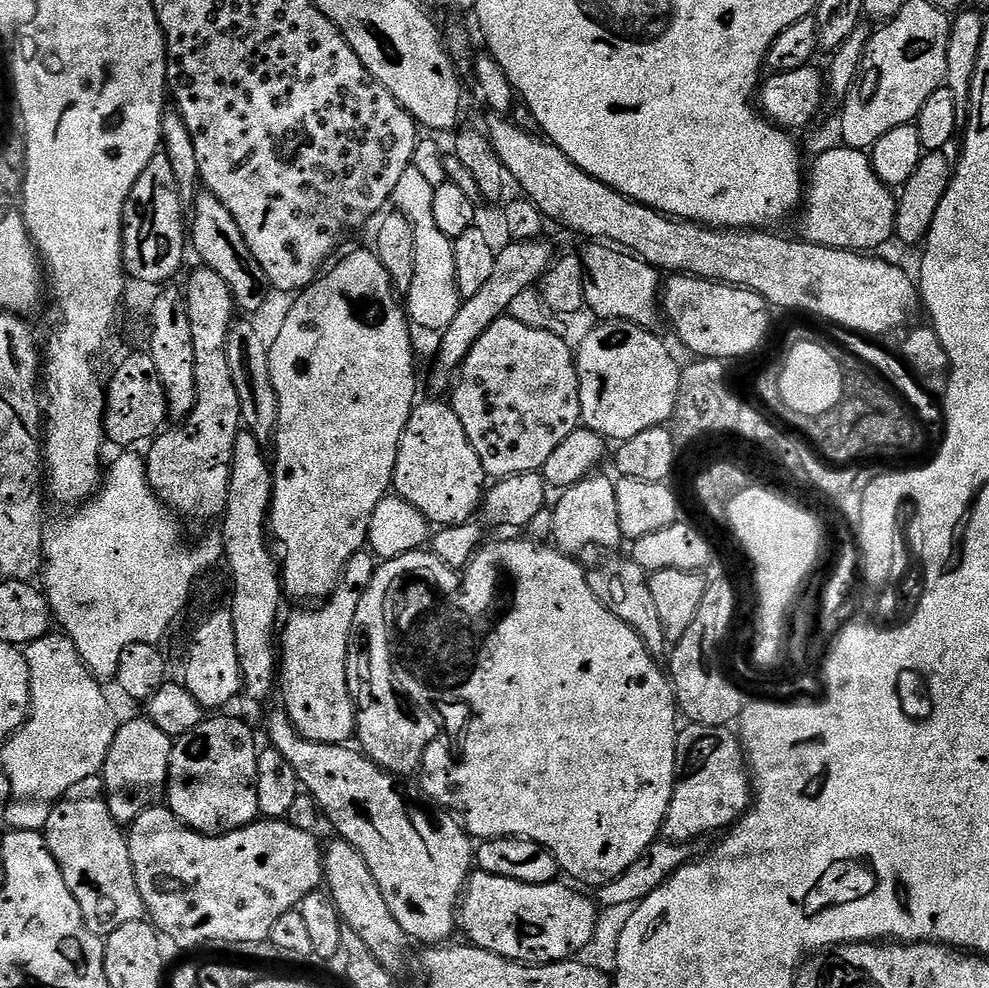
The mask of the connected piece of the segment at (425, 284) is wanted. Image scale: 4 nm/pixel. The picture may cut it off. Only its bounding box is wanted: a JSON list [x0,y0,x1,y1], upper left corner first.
[391,167,462,334]

